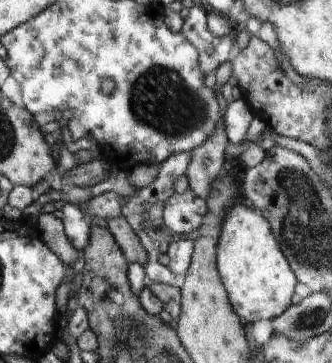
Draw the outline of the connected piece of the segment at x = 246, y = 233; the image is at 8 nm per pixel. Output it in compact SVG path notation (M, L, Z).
M238 202L225 213L217 243L217 268L238 316L246 322L270 320L280 316L292 304L296 275L270 230L269 220L254 209Z

